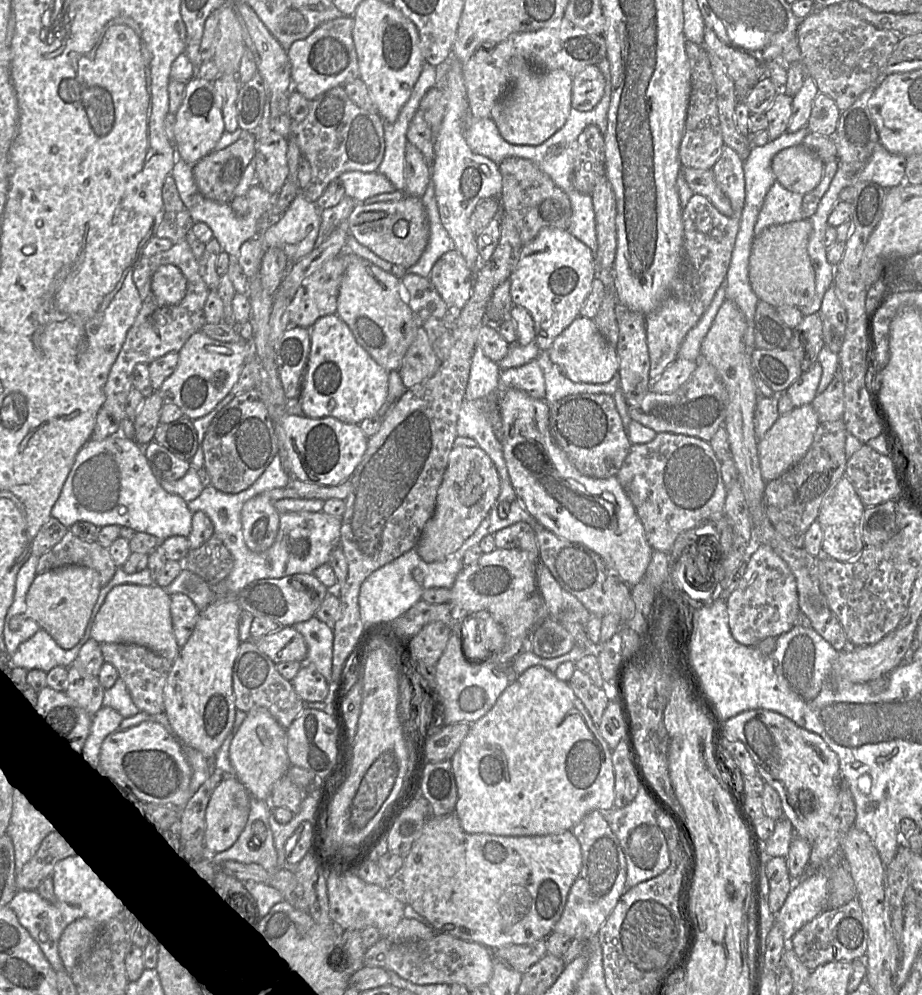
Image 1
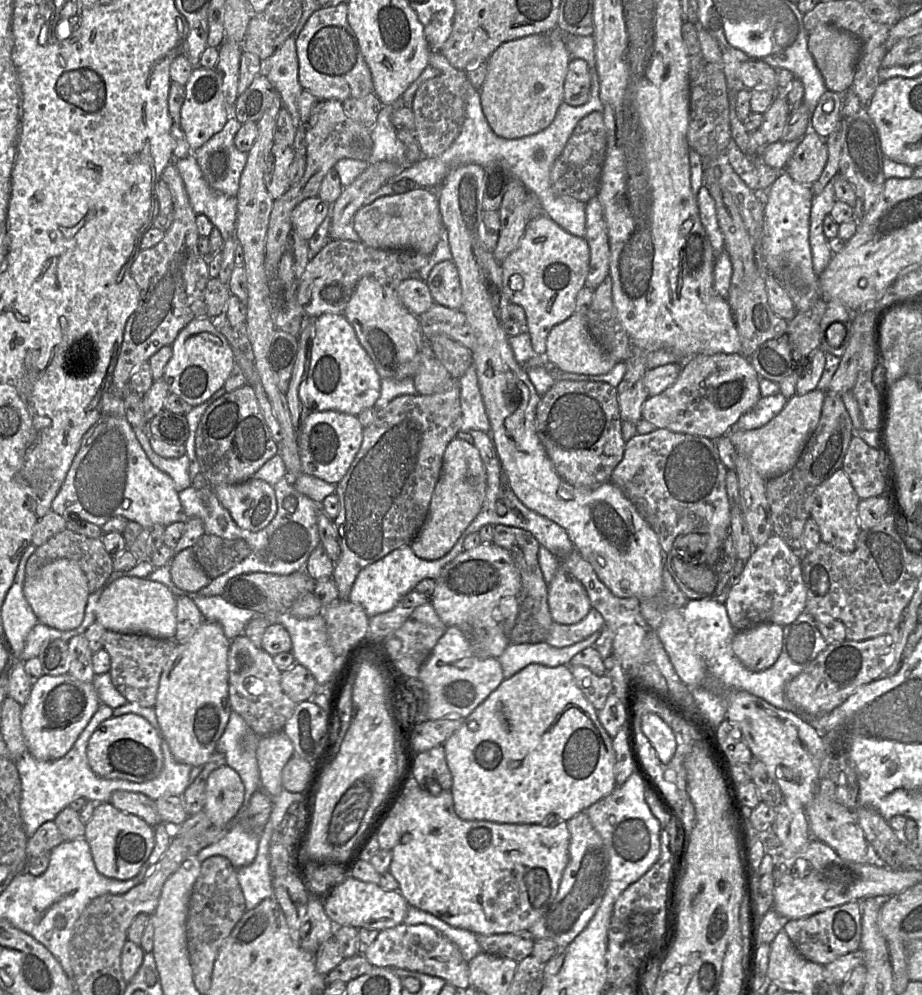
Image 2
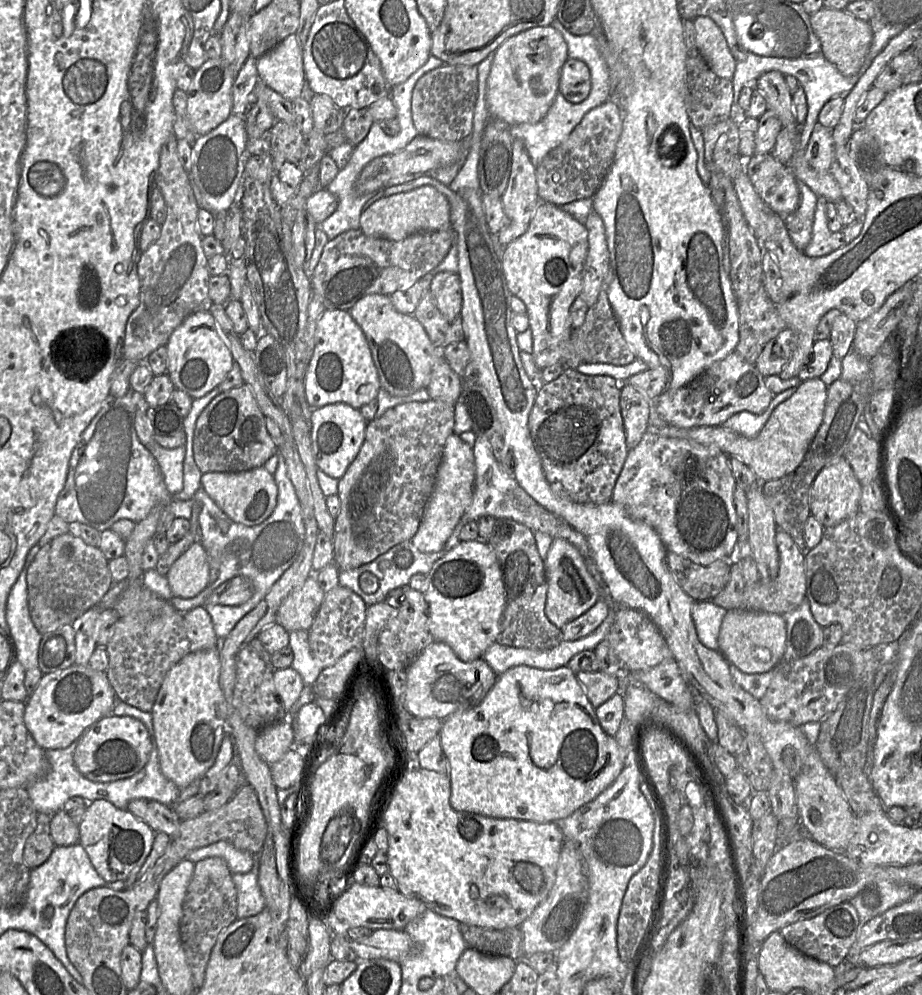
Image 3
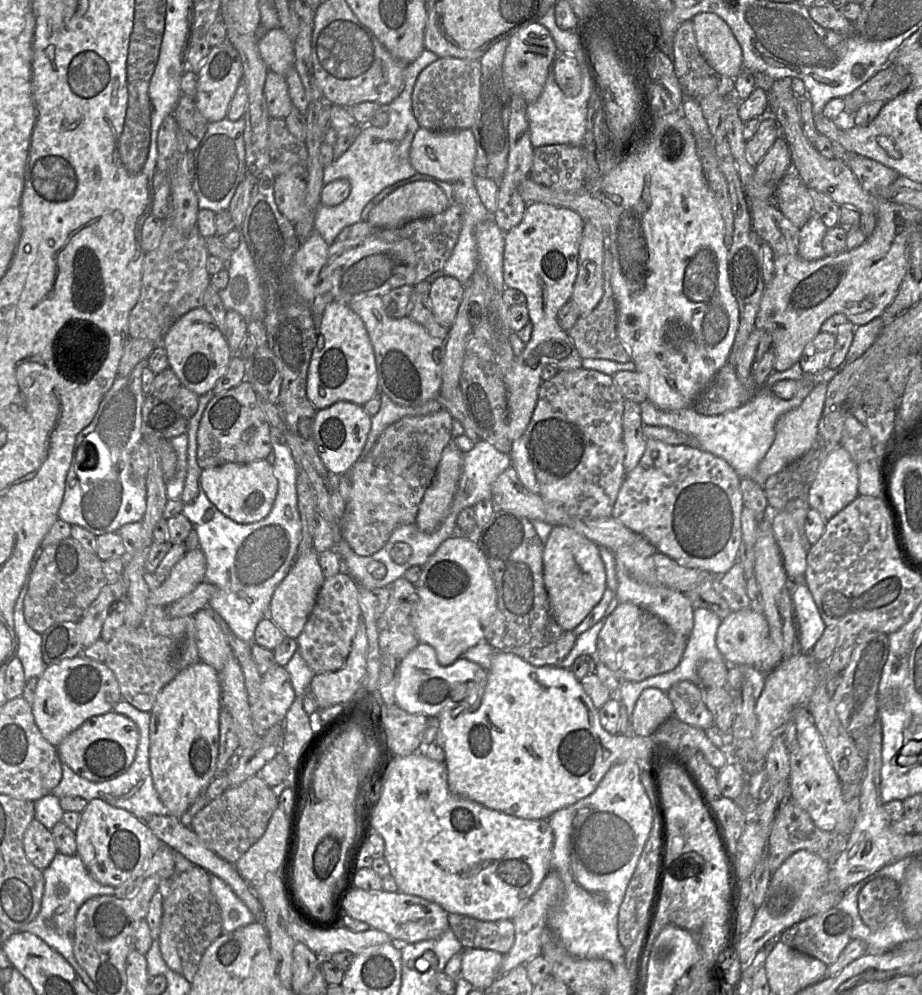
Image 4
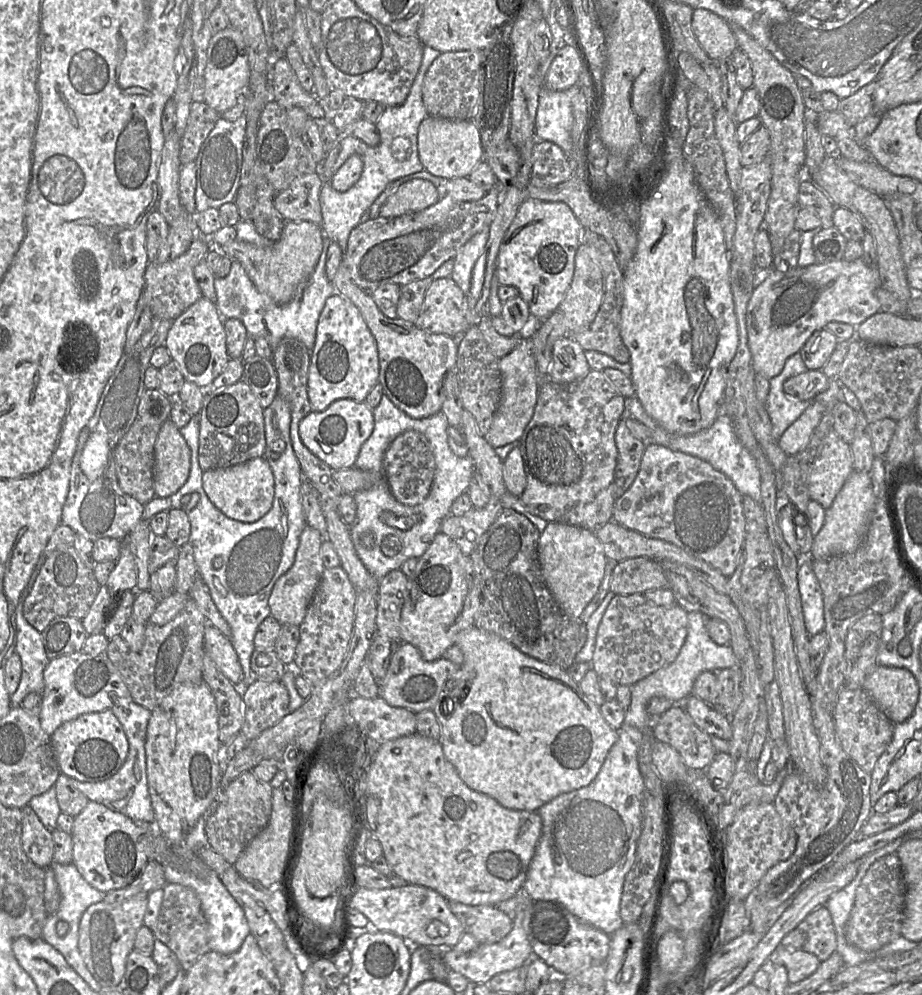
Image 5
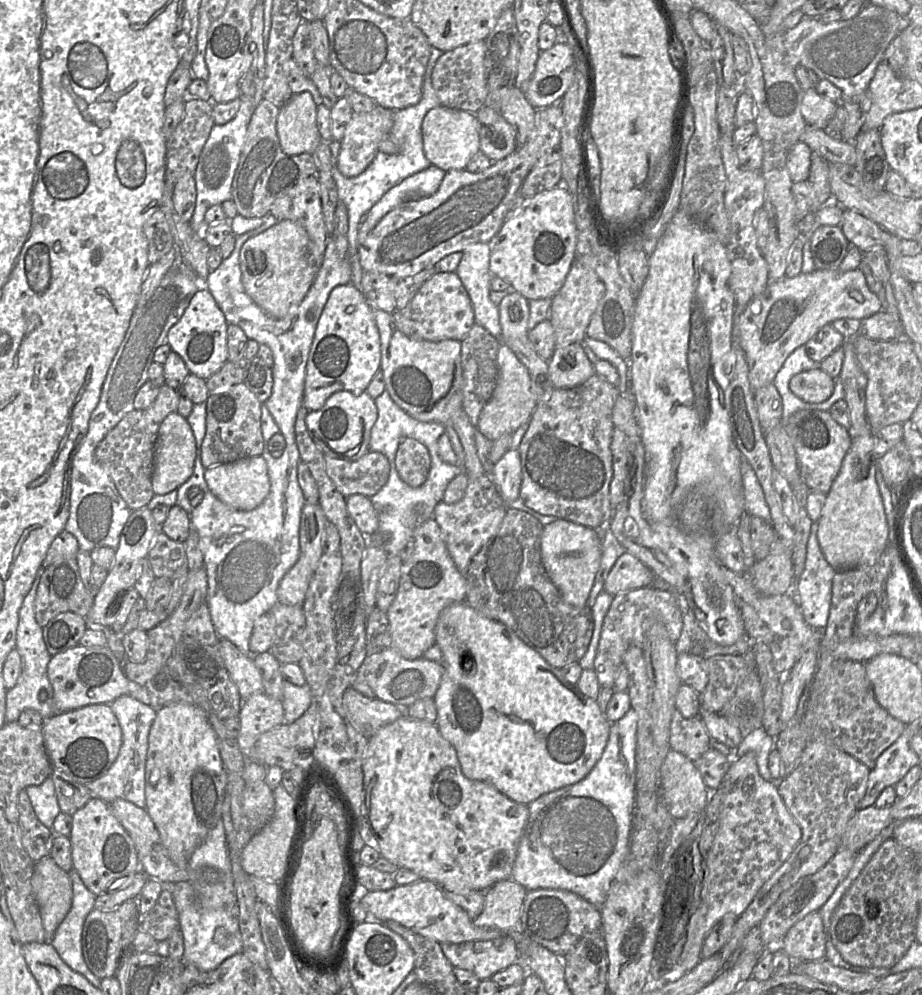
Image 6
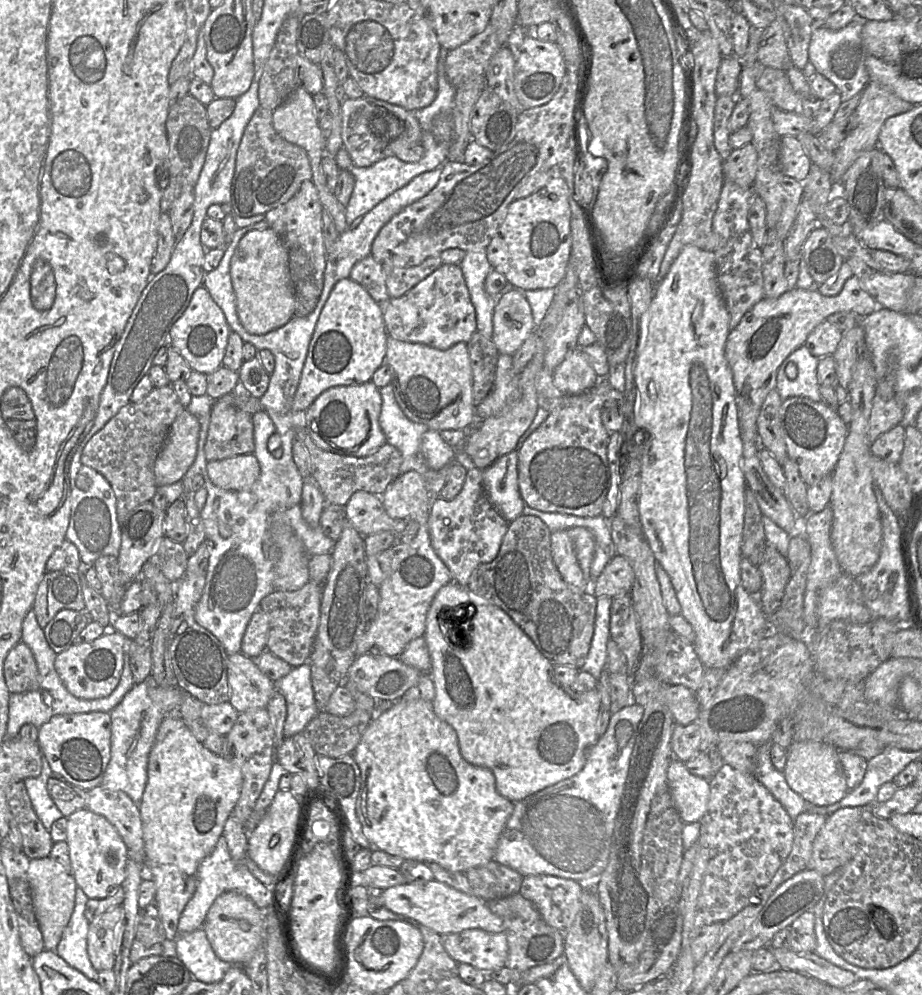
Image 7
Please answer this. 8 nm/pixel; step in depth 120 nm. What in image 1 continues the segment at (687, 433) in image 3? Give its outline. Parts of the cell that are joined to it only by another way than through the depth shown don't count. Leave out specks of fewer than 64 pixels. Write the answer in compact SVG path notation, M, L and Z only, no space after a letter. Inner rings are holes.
M811 404L794 407L792 411L778 417L772 427L758 440L760 470L766 482L780 477L804 457L819 424L819 418Z

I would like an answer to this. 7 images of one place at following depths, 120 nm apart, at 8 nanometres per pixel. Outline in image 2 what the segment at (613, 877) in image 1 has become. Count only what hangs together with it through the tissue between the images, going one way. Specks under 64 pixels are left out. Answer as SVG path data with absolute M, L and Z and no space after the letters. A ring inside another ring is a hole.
M586 812L566 822L570 833L569 862L563 871L558 893L548 911L529 929L535 940L550 940L566 948L589 924L608 886L609 856L602 838Z

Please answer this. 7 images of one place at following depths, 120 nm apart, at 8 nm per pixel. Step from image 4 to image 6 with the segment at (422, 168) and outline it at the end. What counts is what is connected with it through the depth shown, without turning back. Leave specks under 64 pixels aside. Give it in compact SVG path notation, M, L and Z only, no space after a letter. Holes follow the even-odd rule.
M437 106L424 116L421 133L423 150L431 165L445 172L465 169L471 158L480 151L478 121L474 113Z

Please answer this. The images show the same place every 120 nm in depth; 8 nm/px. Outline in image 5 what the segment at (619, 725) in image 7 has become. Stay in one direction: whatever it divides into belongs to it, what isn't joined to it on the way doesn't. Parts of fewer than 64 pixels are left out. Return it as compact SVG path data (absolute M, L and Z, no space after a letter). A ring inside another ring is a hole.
M624 723L616 731L618 739L594 780L538 809L542 831L521 889L531 900L563 905L582 922L607 935L623 925L620 901L641 833L644 790L637 761L643 733Z

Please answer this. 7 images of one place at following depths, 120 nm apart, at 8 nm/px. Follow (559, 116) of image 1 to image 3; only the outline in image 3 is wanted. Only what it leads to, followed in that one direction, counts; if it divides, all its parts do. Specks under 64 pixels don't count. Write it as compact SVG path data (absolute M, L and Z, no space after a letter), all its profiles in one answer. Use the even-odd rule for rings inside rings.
M550 25L531 28L505 40L494 52L487 79L486 105L490 116L508 125L539 122L559 92L561 69L568 58L565 39Z

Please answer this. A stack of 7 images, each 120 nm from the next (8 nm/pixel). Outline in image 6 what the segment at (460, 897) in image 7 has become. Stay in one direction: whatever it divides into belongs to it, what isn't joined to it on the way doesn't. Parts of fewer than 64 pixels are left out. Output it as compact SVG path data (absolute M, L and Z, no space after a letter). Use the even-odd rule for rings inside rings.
M420 879L408 885L396 885L387 891L368 891L360 903L373 918L380 922L394 921L412 932L438 943L459 944L469 941L496 939L506 933L496 929L477 927L466 912L442 894L442 887Z

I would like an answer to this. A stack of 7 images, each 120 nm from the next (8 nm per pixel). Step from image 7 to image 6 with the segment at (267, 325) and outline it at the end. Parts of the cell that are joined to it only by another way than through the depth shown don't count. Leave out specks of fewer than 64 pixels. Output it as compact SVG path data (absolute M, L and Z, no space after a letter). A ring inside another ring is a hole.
M292 220L278 221L242 245L239 255L242 284L249 297L269 316L283 318L298 305L317 274L305 228Z

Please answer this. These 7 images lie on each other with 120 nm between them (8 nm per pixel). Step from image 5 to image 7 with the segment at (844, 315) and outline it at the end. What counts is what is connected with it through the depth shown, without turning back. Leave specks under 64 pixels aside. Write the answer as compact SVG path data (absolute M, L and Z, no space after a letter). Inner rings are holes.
M852 275L845 282L841 292L835 296L824 296L817 288L804 290L795 287L775 299L764 297L745 313L737 327L728 335L725 356L732 370L736 390L738 421L743 443L741 469L762 514L786 531L790 537L797 515L784 492L773 485L761 465L757 426L761 406L768 393L776 389L777 372L781 363L805 344L815 327L837 312L852 312L862 318L877 308L878 304L874 298L861 288L858 278Z

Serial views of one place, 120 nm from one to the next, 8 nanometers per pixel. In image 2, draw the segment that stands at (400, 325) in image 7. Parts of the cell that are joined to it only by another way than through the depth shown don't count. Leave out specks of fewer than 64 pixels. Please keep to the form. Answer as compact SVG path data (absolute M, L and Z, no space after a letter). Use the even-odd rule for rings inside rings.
M453 260L438 263L430 272L427 285L434 302L450 309L461 310L462 290Z

